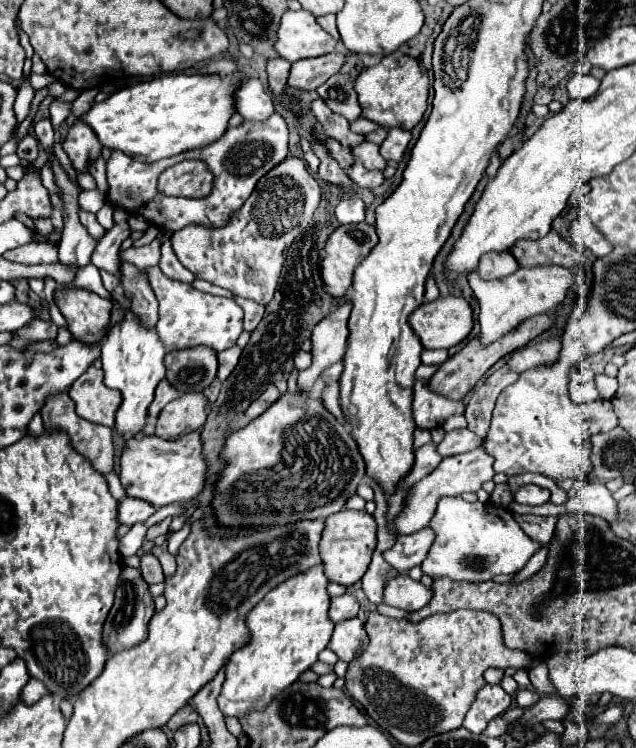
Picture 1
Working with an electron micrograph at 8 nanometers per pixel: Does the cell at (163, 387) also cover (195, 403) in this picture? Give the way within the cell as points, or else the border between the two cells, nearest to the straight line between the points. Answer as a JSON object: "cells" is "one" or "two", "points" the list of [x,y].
{"cells":"two","points":[[154,422],[160,415],[160,412],[164,409],[164,406],[172,402],[172,400],[176,400],[176,398],[179,398],[181,396],[181,393]]}

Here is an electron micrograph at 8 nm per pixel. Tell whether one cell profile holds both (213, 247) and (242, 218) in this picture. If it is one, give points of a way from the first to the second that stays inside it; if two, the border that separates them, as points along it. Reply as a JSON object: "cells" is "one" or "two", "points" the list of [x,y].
{"cells":"one","points":[[216,236],[237,228]]}

